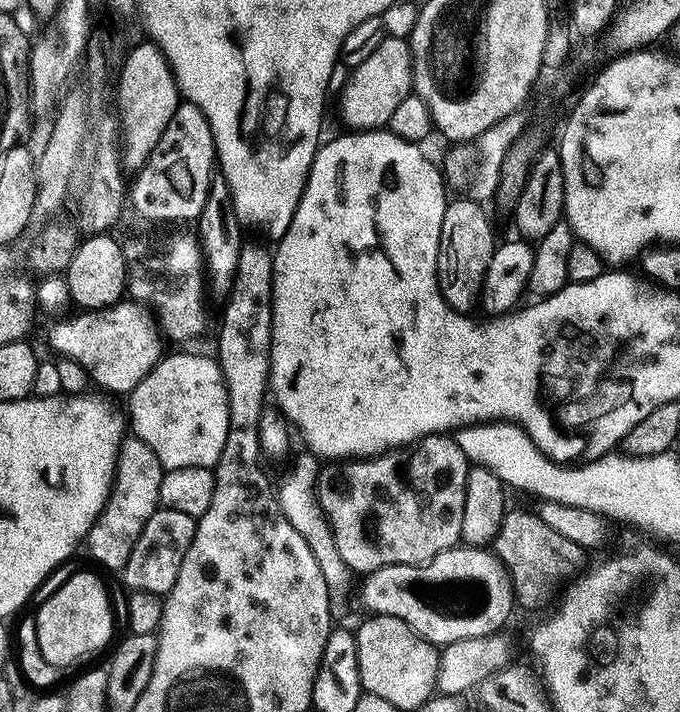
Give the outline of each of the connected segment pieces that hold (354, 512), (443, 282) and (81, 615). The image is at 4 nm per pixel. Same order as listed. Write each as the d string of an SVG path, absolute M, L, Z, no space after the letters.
M448 434L425 436L411 452L404 473L396 472L395 455L392 454L353 458L321 467L316 479L320 506L332 526L338 552L353 573L367 574L399 564L425 564L430 558L461 543L462 510L466 506L466 478L470 467L466 454L462 454L456 439Z
M471 198L464 200L449 199L446 210L442 214L442 234L438 246L438 258L436 259L436 277L438 286L446 298L446 302L455 312L471 313L472 307L477 307L480 298L480 287L484 285L486 266L490 266L492 252L497 246L498 237L492 233L492 224L484 213L485 205Z
M76 572L65 584L58 585L41 602L34 619L42 658L61 670L102 651L112 640L112 600L107 586L92 572Z

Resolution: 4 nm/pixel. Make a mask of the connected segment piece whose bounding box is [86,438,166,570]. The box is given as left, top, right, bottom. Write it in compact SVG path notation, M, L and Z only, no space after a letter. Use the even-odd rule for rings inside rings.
M130 438L121 445L116 460L116 477L112 480L112 493L108 495L108 501L104 503L104 509L100 511L94 526L88 532L86 541L89 554L102 567L123 570L126 566L146 522L150 522L156 509L161 507L160 491L165 471L154 450L150 450L146 442Z

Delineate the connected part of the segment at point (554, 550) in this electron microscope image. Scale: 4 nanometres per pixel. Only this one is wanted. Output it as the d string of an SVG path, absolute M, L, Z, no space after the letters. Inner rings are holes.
M505 511L494 541L494 551L512 577L515 603L524 608L542 607L548 600L548 576L575 577L576 567L586 555L584 548L551 529L535 511Z

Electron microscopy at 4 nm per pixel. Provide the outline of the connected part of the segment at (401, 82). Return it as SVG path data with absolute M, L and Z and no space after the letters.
M385 35L383 42L356 68L347 73L344 93L340 96L340 112L347 127L352 130L380 130L387 125L390 114L394 114L398 102L413 91L412 49L408 40L399 40Z

